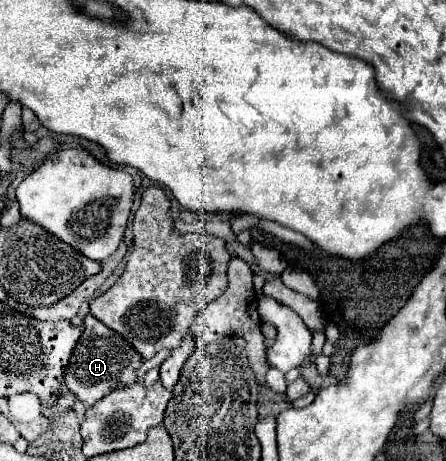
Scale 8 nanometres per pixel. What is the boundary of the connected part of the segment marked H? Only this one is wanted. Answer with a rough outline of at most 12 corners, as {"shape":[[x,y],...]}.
{"shape":[[94,316],[64,382],[80,402],[132,386],[144,360]]}

